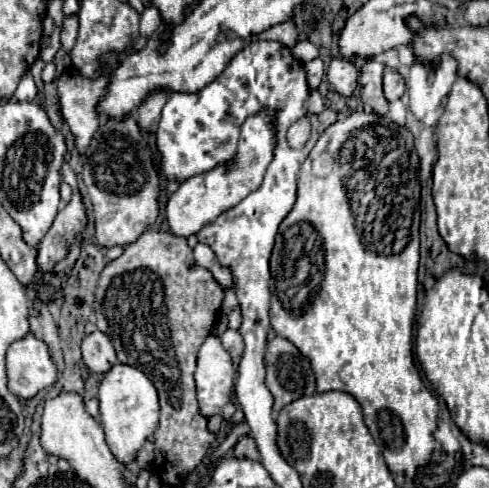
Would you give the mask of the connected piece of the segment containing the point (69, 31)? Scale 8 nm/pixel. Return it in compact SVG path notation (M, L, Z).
M69 16L63 20L63 30L61 30L61 46L65 52L69 52L75 46L77 40L77 16Z

